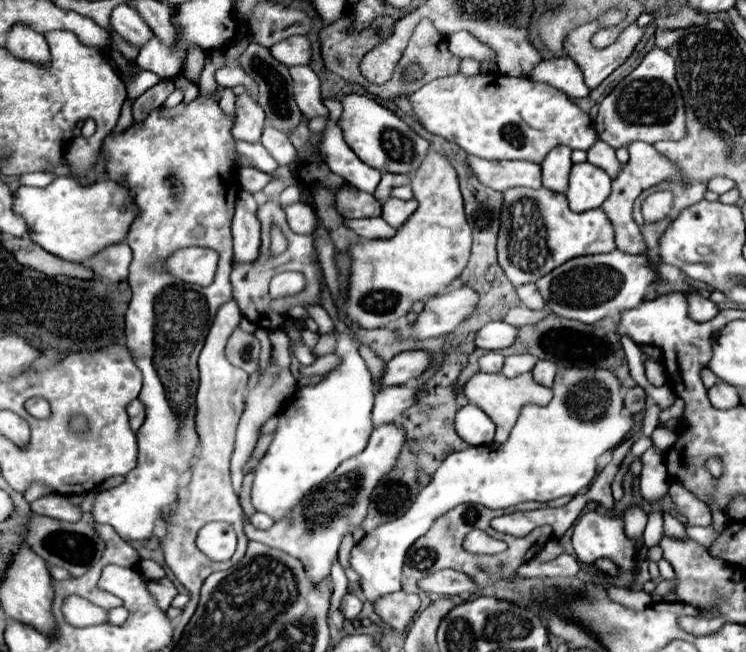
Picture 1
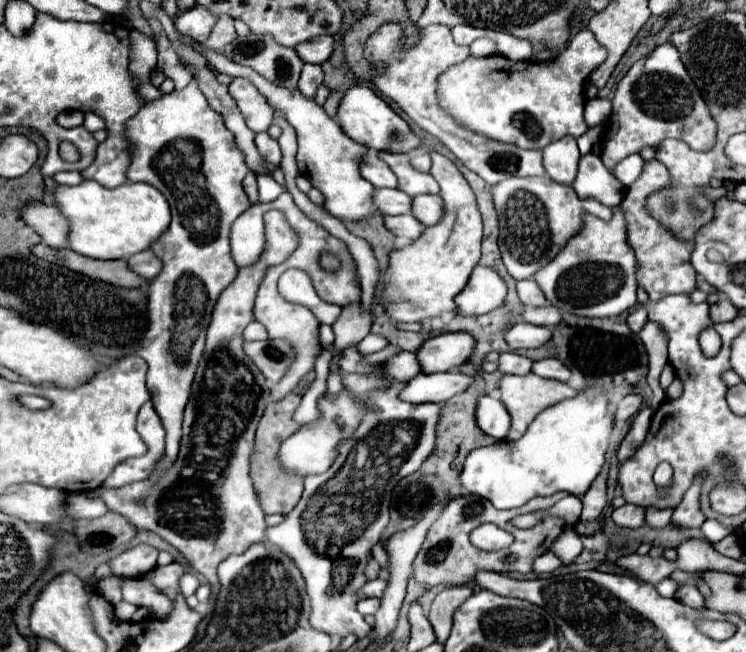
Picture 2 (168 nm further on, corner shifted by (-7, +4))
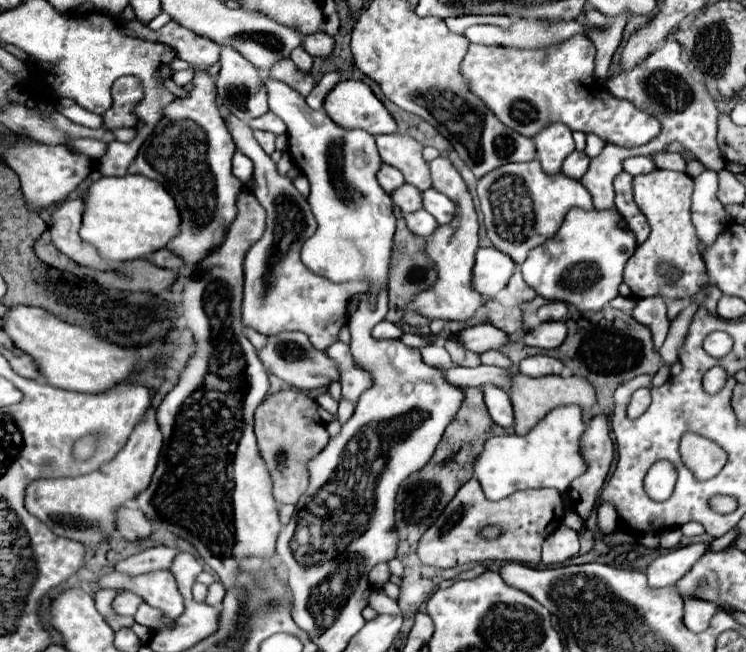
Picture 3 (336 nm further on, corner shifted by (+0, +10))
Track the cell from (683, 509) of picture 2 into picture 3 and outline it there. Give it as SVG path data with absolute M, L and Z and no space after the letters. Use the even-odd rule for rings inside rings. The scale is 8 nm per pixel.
M686 433L682 437L680 453L686 467L698 479L712 479L726 465L726 451L698 433Z

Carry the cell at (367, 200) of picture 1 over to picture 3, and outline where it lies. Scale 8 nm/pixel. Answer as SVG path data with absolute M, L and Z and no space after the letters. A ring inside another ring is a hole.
M404 183L400 189L392 193L392 201L402 209L402 213L414 213L422 209L422 193L418 195L418 191L420 189L416 189L414 185Z

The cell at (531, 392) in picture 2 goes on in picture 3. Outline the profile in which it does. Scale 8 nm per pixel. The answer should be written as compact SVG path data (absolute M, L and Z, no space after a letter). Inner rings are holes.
M518 373L512 379L512 405L514 405L514 413L516 413L516 423L514 423L514 431L518 435L528 433L534 425L538 425L540 419L544 419L546 413L550 413L556 407L562 405L580 405L582 413L584 413L584 421L588 423L594 417L594 405L596 405L596 397L594 397L594 387L588 379L584 377L558 377L558 375L546 375L546 377L526 377L522 373Z

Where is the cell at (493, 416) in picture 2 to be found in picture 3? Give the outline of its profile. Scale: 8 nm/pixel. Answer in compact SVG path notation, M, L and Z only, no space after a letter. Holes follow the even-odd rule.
M486 385L484 387L484 401L486 401L486 407L488 407L494 423L498 423L502 427L514 425L514 407L512 407L508 391L494 387L494 385Z

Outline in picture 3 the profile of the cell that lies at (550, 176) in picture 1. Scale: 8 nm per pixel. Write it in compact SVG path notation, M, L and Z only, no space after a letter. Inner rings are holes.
M564 123L548 125L534 137L534 143L536 143L538 161L542 169L550 175L558 173L562 169L564 159L574 151L572 131Z

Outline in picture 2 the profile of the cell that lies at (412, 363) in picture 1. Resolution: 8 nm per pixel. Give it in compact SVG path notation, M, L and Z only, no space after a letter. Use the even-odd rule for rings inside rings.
M443 333L427 339L415 355L423 373L451 371L471 355L473 345L475 341L469 333Z

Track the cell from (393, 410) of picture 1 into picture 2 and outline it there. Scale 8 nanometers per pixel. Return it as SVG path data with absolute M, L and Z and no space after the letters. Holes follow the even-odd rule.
M455 371L449 373L419 373L407 381L405 389L399 393L399 399L407 403L443 403L451 395L461 393L473 379Z

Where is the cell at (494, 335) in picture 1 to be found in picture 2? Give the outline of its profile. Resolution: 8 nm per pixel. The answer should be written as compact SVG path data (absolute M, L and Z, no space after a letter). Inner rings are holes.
M515 323L507 333L505 333L505 341L511 349L531 349L531 347L541 347L543 343L547 343L547 339L551 337L551 329L549 327L539 327L539 325L531 325L531 323Z

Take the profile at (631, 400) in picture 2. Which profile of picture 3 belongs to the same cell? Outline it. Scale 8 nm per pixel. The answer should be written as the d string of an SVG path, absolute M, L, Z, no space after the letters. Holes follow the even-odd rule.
M596 415L580 437L580 453L586 463L586 471L570 485L570 499L582 519L588 519L592 507L598 501L600 487L614 461L614 443L608 431L608 419Z

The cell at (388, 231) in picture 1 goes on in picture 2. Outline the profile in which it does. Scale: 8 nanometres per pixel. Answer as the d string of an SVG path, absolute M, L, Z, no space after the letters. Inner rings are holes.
M397 215L397 217L385 217L385 227L397 235L407 239L417 239L423 231L423 225L413 215Z

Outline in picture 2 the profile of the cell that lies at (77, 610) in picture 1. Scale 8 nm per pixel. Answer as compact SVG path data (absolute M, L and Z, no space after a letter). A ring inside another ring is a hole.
M119 601L117 605L115 605L115 615L121 619L121 621L131 621L131 615L137 611L137 607L135 605L131 605L131 603L127 603L127 601Z

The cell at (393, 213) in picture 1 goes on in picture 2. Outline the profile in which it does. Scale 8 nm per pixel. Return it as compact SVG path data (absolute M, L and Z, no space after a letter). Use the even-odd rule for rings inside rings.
M417 195L413 197L411 213L425 227L435 225L443 217L443 199L439 195Z

